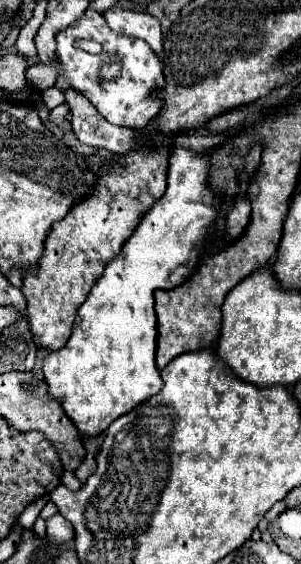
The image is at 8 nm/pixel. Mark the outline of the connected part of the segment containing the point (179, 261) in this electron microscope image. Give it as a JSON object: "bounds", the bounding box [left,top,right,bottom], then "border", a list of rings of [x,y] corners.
{"bounds":[44,147,220,439],"border":[[[170,147],[168,157],[168,189],[152,209],[142,217],[134,233],[124,243],[122,251],[114,261],[108,263],[104,277],[98,279],[88,299],[78,309],[72,335],[62,351],[54,351],[44,359],[44,379],[50,397],[56,397],[70,417],[82,439],[102,435],[112,421],[120,415],[130,413],[142,401],[158,395],[164,387],[160,371],[156,367],[156,311],[154,311],[154,291],[174,289],[194,271],[200,255],[204,253],[208,235],[214,229],[214,205],[220,201],[218,195],[206,185],[208,165],[204,153],[190,153],[184,147]]]}

